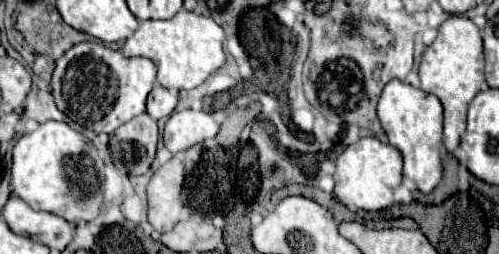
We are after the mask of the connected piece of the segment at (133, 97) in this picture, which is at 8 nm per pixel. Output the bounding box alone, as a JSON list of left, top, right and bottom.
[53,42,155,132]

